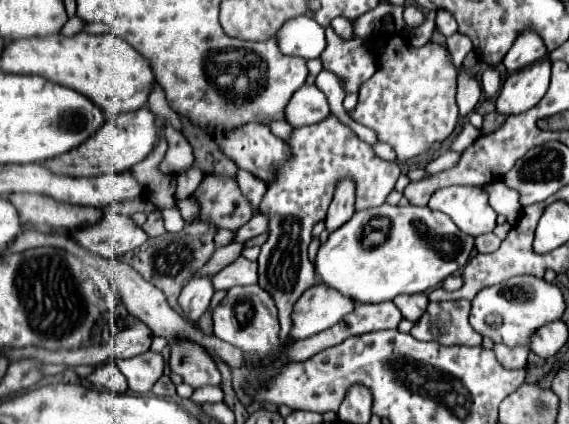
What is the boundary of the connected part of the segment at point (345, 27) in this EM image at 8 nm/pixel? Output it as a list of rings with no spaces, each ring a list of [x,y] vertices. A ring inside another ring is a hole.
[[[337,18],[337,20],[333,20],[333,30],[335,30],[335,34],[339,36],[339,38],[343,38],[343,40],[351,40],[351,38],[357,38],[355,36],[355,24],[353,24],[355,20],[349,20],[349,18]]]

